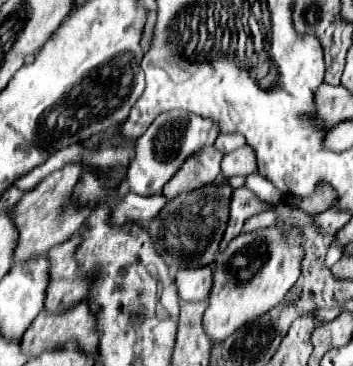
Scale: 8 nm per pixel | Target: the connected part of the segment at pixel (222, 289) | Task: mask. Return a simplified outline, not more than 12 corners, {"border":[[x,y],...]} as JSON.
{"border":[[265,228],[215,256],[203,330],[221,344],[299,278],[301,236]]}

